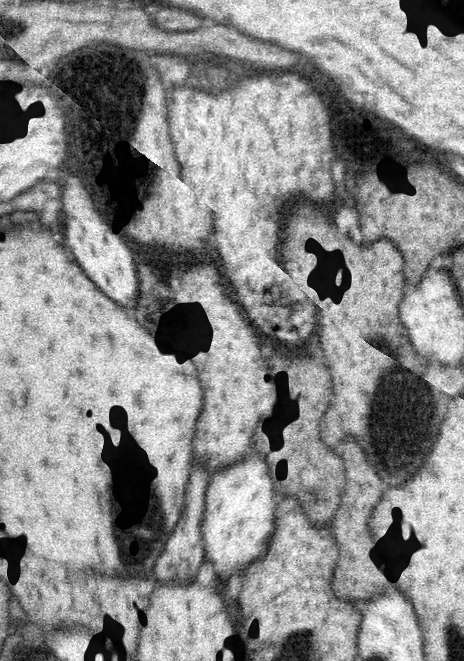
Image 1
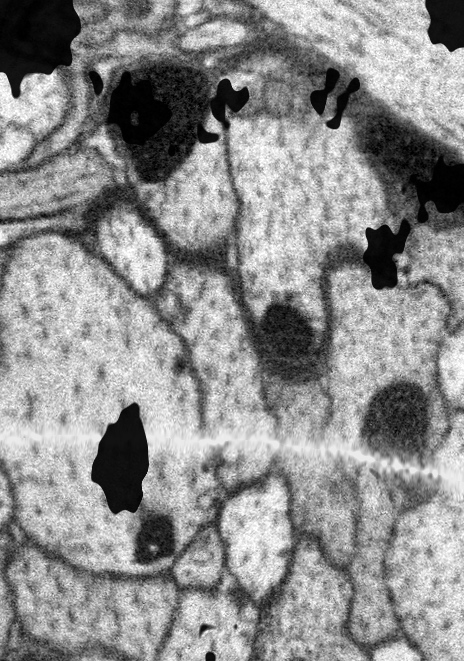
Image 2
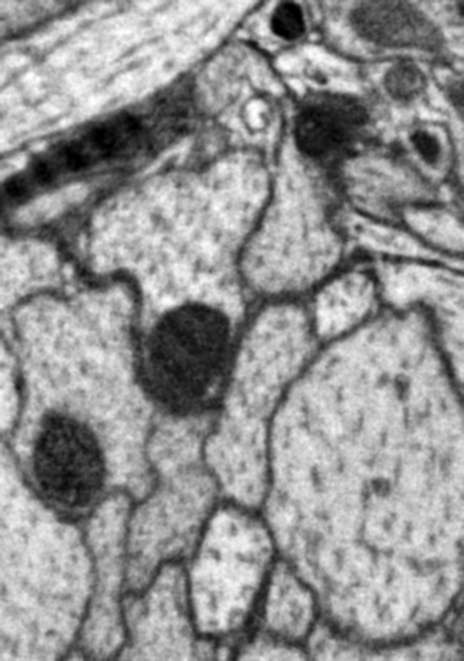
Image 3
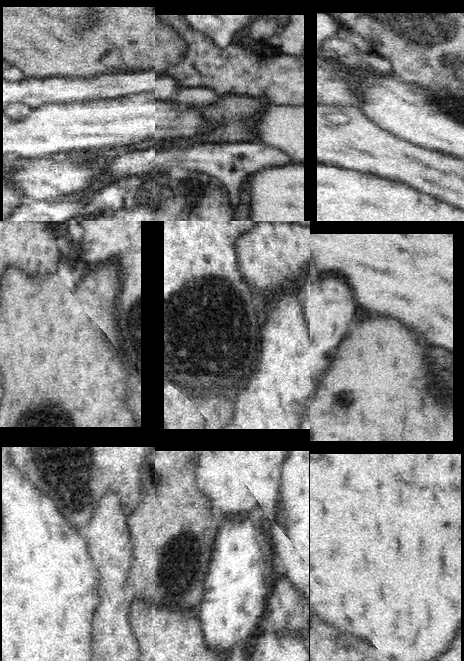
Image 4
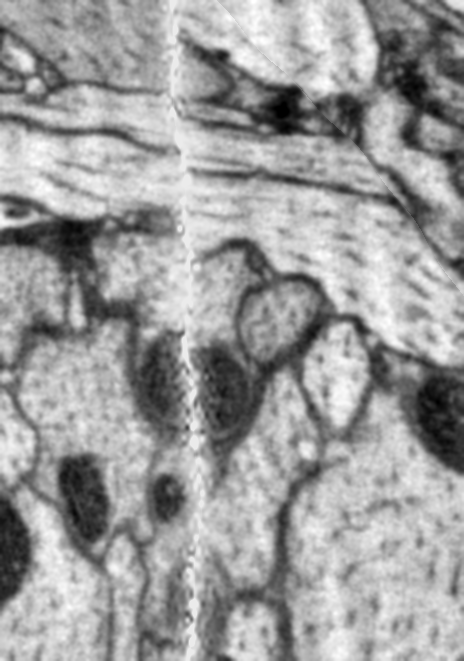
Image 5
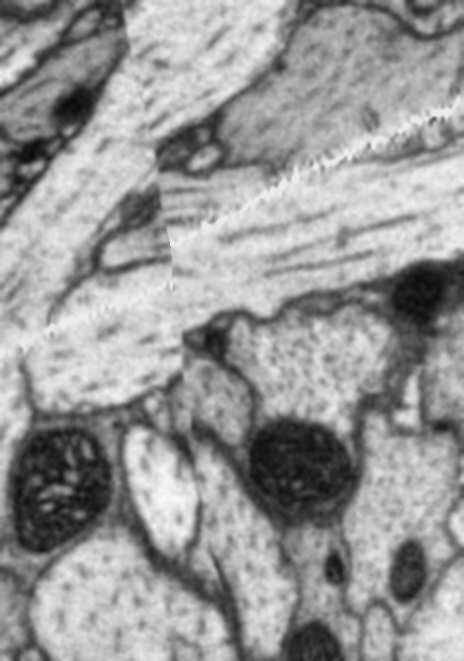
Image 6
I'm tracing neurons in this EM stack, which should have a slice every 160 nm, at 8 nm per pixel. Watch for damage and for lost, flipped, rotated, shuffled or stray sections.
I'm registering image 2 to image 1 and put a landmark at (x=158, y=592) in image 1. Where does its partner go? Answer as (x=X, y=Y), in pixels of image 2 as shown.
(x=180, y=566)

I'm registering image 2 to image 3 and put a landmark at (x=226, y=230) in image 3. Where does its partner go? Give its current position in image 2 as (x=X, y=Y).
(x=256, y=230)

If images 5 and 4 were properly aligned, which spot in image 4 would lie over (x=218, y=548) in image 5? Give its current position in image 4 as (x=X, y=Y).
(x=209, y=519)

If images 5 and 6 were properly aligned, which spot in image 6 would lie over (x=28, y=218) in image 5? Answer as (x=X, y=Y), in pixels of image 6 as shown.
(x=454, y=254)

